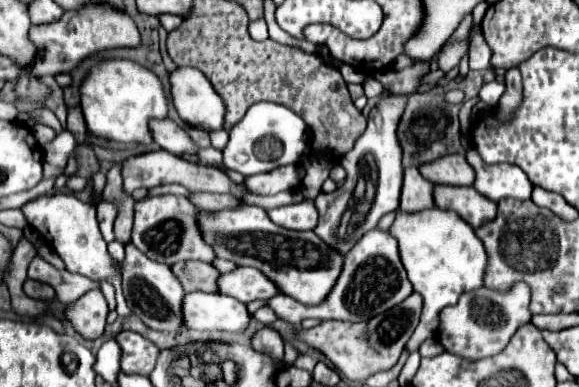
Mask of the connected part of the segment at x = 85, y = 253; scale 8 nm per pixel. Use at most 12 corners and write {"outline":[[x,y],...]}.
{"outline":[[70,193],[22,207],[32,229],[70,273],[116,287],[126,307],[122,277],[102,239],[96,205]]}

